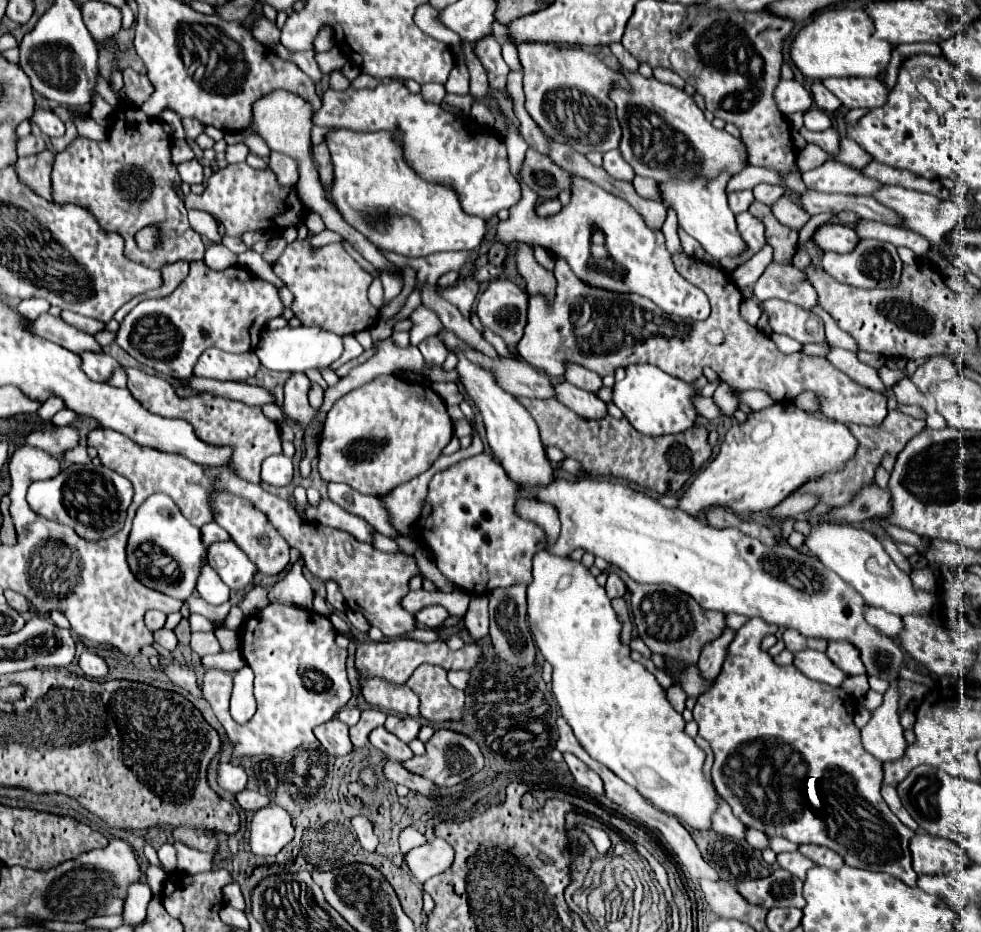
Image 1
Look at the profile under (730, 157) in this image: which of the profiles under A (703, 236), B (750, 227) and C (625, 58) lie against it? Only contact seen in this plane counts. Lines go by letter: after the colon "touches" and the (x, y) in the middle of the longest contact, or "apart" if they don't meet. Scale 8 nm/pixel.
A: touches (697, 178)
B: apart
C: touches (629, 71)

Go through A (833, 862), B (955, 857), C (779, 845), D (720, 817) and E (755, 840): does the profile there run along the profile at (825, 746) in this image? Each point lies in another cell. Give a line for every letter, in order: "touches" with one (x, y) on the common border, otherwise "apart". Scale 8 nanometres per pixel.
A: touches (827, 848)
B: touches (911, 856)
C: touches (785, 838)
D: touches (733, 813)
E: touches (759, 830)

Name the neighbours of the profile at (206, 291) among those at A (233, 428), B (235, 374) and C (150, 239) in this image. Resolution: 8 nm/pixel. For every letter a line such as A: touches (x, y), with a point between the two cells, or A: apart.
A: touches (156, 372)
B: touches (220, 349)
C: apart

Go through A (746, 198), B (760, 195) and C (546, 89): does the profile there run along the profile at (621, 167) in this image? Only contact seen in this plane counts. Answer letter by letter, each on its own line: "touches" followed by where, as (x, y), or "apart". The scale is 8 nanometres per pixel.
A: apart
B: apart
C: touches (610, 150)

